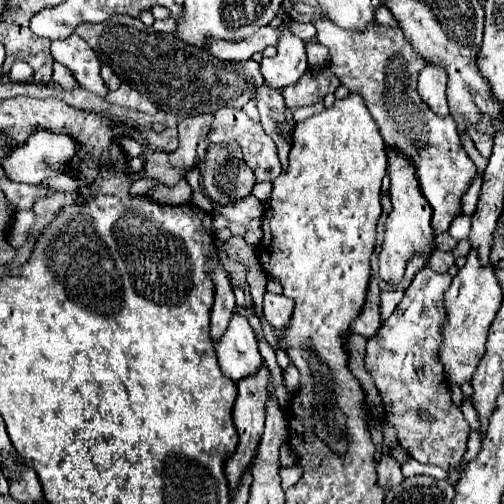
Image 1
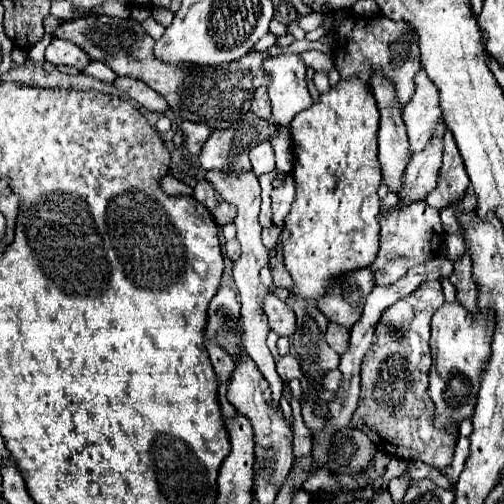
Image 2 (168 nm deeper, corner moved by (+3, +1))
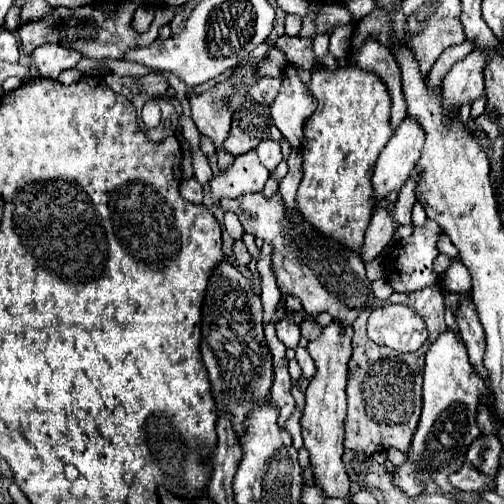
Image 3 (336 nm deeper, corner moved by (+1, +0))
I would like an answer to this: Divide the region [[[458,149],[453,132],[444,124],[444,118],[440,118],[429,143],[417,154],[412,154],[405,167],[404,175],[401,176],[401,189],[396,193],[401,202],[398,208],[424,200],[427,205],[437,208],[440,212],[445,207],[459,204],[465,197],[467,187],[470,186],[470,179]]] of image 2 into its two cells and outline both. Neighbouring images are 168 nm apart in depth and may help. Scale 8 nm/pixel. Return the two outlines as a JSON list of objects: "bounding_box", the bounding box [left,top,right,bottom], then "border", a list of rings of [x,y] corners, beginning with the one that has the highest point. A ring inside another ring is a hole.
[{"bounding_box":[396,118,448,208],"border":[[[440,118],[426,147],[410,157],[404,175],[401,176],[401,189],[396,193],[401,202],[398,208],[425,200],[433,188],[437,187],[446,131],[448,127],[444,124],[444,118]]]},{"bounding_box":[424,131,470,212],"border":[[[446,131],[437,187],[434,187],[433,192],[424,200],[427,205],[437,208],[439,212],[445,207],[459,204],[465,197],[467,187],[470,186],[470,179],[458,149],[453,132]]]}]

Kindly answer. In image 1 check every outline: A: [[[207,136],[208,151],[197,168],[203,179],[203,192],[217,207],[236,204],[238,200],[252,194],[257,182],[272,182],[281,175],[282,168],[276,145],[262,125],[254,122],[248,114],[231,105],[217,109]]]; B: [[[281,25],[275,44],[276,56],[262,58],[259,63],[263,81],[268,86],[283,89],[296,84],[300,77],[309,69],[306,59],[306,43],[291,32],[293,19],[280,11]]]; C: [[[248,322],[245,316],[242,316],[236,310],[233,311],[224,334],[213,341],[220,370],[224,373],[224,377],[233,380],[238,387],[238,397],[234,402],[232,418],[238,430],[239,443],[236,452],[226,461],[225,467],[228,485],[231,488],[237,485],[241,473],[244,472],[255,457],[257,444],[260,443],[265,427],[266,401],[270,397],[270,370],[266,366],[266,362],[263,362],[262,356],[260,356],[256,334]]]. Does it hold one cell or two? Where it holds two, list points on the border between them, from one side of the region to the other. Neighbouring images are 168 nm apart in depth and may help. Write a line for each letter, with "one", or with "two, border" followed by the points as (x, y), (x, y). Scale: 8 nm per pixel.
A: two, border (209, 145), (234, 142), (241, 151), (243, 161), (252, 171), (256, 182)
B: one
C: two, border (262, 360), (255, 372), (244, 376), (237, 383)

